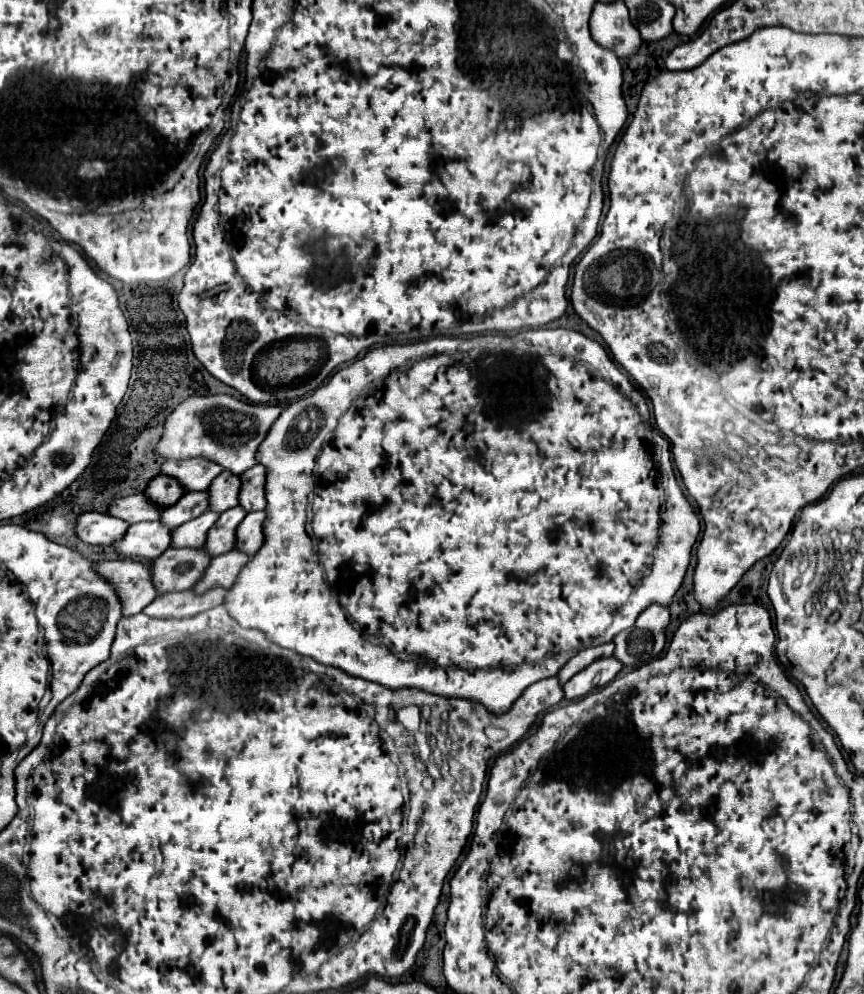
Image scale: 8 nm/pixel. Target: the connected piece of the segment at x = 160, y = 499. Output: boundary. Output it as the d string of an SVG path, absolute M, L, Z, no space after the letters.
M156 476L148 488L144 490L146 498L150 498L150 502L158 502L160 506L172 506L174 502L180 500L180 496L184 496L184 488L168 476Z

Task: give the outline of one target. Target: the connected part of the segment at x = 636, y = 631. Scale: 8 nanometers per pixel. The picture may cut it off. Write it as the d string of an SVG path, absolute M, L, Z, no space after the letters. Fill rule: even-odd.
M650 606L644 610L636 624L624 632L620 632L614 638L614 656L624 666L638 666L646 664L652 658L656 658L664 644L666 644L666 626L670 620L668 608L662 606Z

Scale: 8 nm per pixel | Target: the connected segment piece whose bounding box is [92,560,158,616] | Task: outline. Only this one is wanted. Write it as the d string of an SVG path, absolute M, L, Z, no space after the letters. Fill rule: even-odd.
M102 560L92 562L94 572L114 586L122 602L122 616L142 612L156 596L156 588L150 580L150 568L136 560Z

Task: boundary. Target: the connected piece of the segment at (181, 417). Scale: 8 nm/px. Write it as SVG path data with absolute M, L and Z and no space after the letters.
M228 394L214 396L190 396L180 402L164 422L162 438L156 444L156 454L168 460L206 458L220 464L232 474L242 474L256 466L256 450L266 438L270 426L280 416L280 406L252 404L236 400Z

